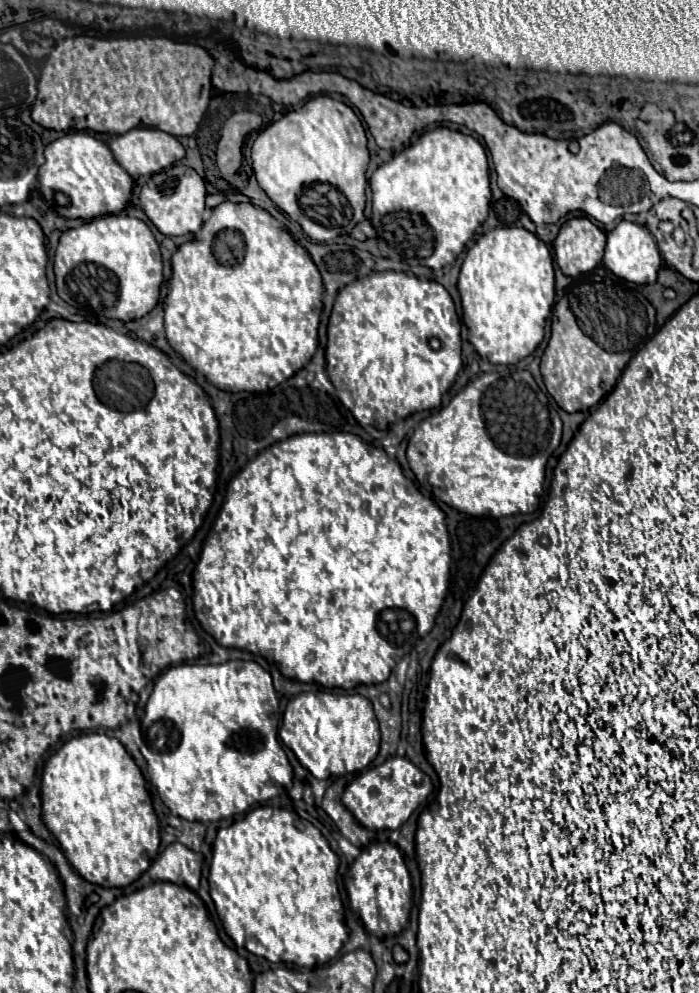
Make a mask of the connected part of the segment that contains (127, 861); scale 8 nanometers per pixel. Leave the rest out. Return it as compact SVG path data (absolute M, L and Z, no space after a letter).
M81 734L65 742L45 764L41 782L43 822L61 844L69 864L87 880L105 888L133 884L153 862L159 850L159 822L145 788L145 778L117 738L105 734Z

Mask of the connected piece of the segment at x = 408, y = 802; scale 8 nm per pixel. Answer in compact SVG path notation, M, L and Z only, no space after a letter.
M393 756L381 766L361 772L343 792L343 804L357 822L369 830L395 830L407 822L411 812L427 798L433 784L425 772L421 772L409 758Z

